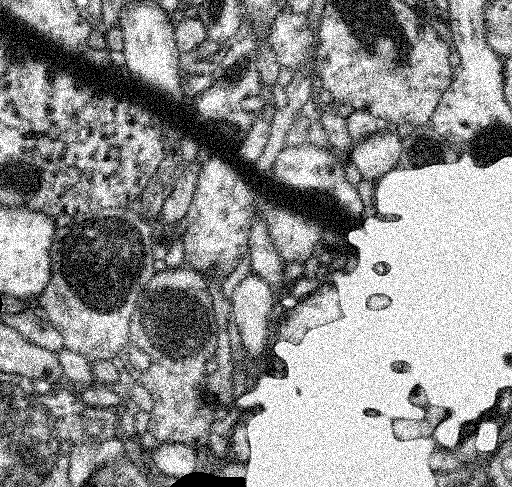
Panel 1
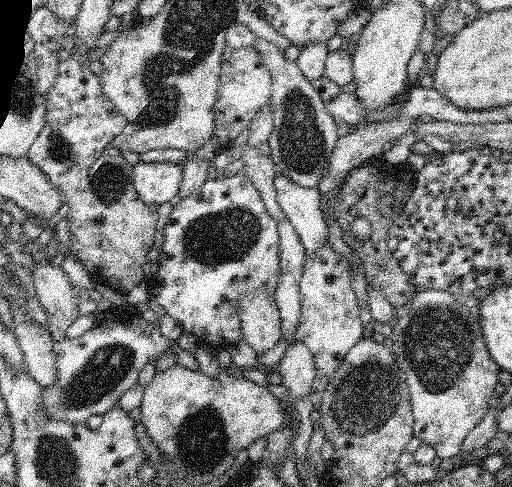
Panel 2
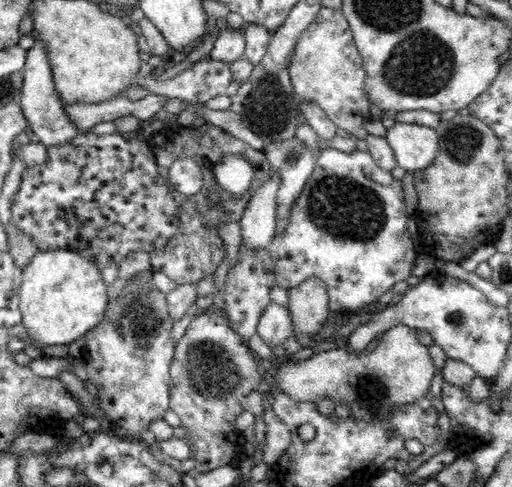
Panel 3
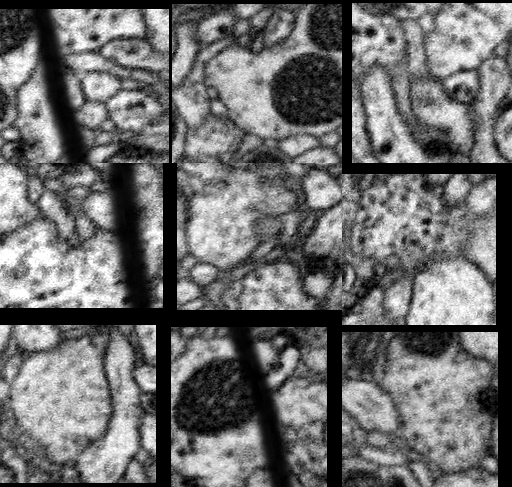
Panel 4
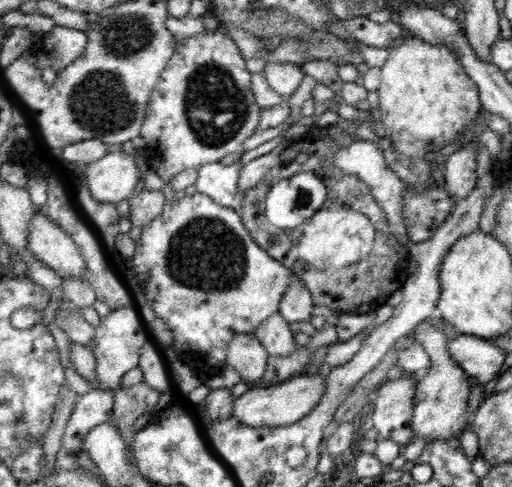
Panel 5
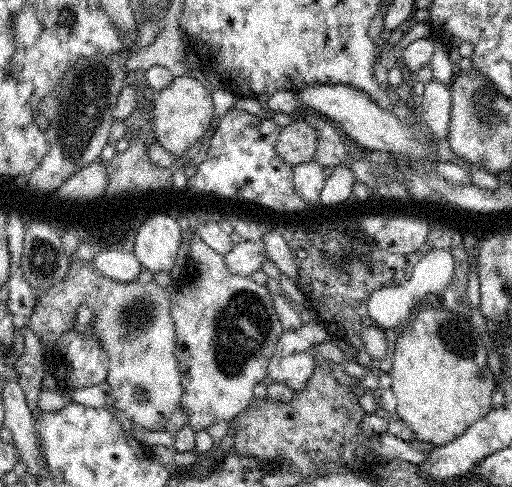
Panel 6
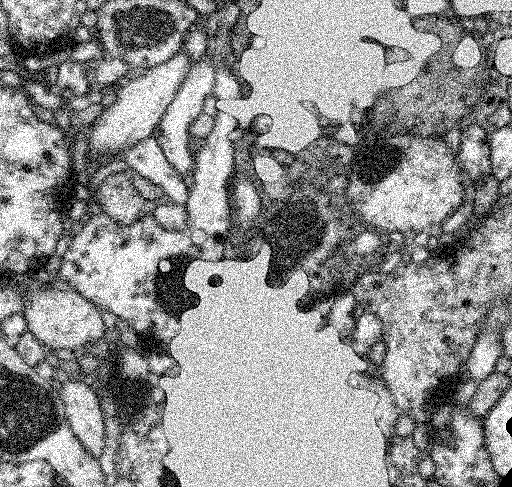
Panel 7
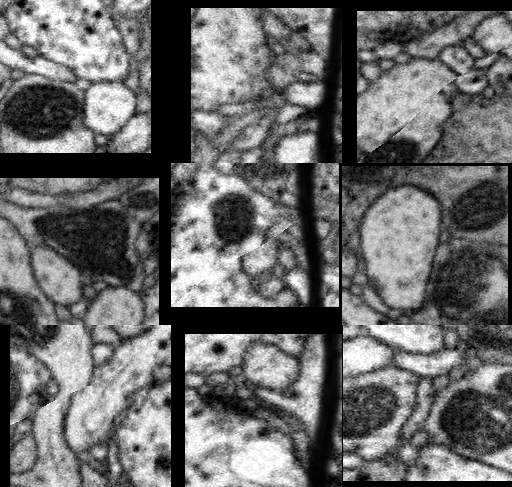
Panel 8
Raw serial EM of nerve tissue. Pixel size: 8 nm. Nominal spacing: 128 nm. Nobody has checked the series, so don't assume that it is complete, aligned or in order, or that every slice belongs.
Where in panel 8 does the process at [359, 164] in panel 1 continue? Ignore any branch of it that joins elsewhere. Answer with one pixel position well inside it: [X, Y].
[107, 106]

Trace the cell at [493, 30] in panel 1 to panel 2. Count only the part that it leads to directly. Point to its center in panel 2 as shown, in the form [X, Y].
[42, 25]

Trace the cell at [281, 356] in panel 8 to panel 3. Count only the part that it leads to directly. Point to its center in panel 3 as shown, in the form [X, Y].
[308, 302]

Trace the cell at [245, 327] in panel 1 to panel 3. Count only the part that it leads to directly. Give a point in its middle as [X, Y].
[276, 328]

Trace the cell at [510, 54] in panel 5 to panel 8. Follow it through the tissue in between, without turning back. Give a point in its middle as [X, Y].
[496, 36]

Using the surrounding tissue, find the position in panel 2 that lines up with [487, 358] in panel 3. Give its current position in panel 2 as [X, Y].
[91, 395]

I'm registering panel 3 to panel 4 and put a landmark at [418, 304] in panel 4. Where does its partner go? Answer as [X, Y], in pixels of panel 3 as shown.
[95, 282]

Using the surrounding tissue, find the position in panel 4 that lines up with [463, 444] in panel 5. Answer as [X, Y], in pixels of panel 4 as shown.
[290, 266]

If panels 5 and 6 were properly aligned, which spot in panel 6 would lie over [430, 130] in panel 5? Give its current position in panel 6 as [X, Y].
[454, 360]

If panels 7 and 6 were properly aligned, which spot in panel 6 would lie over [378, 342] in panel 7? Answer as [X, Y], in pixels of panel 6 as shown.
[278, 380]

